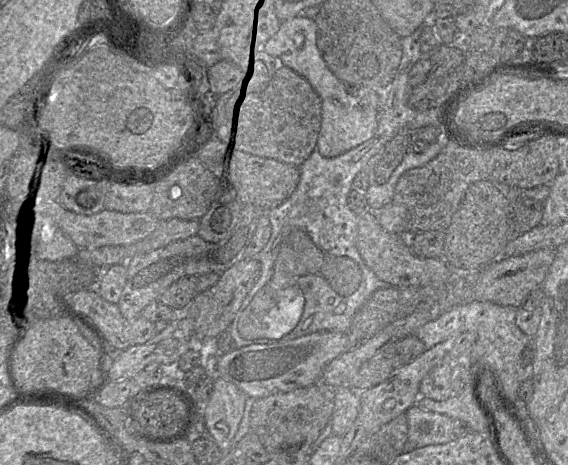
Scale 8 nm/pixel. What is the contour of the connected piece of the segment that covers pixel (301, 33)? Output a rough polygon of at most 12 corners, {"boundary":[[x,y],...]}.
{"boundary":[[313,19],[282,22],[265,55],[306,79],[321,99],[355,100],[317,47]]}

